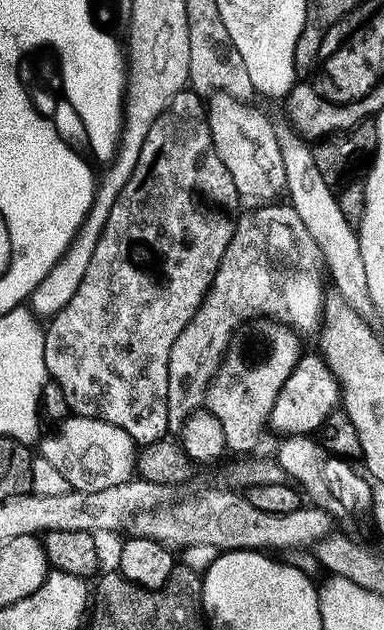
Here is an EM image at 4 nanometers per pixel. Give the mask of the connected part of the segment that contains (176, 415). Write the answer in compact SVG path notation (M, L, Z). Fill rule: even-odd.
M265 203L256 206L259 208L245 212L239 219L236 218L233 237L222 254L218 271L202 305L170 349L166 377L166 421L170 434L177 435L188 416L204 406L208 385L235 332L243 324L262 317L274 319L303 337L318 334L322 326L323 307L327 302L323 291L326 272L324 255L297 211L289 203L277 204Z

